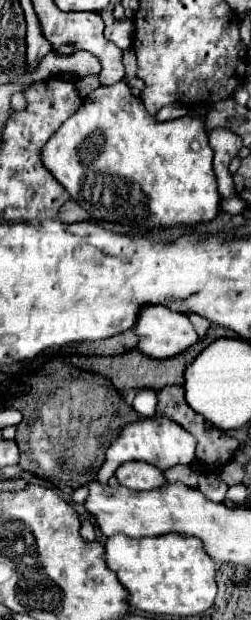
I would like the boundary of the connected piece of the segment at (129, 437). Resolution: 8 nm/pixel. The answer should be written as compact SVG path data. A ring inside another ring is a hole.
M167 416L141 418L137 422L131 422L111 442L111 446L107 450L107 460L97 474L97 482L107 486L107 480L115 472L115 468L123 462L129 462L129 460L141 460L141 462L153 464L159 470L167 470L177 464L191 464L195 460L195 438L183 426L169 420Z

